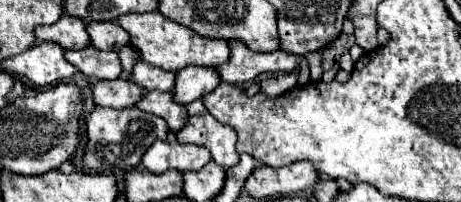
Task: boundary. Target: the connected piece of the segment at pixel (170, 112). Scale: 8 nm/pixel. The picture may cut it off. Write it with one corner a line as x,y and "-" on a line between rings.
147,91
145,97
137,103
137,107
141,107
143,111
149,111
153,115
159,115
167,121
167,125
171,127
171,131
179,131
185,127
189,113
185,109
185,105
177,103
173,99
171,93
161,93
161,91

